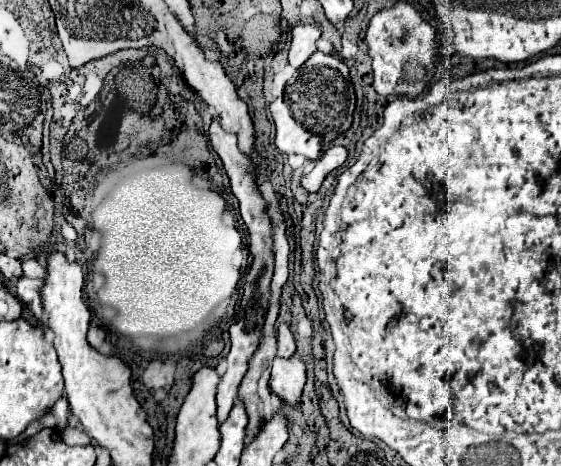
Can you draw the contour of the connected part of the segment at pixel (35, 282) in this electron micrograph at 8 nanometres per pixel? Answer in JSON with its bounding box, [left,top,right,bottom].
[16,277,42,323]

